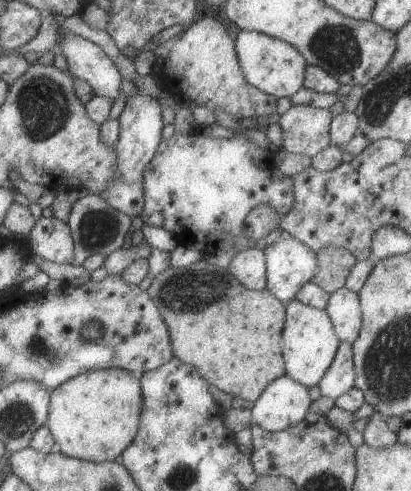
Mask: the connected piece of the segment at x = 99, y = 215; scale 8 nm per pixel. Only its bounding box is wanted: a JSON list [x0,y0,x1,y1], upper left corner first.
[69,195,132,265]

